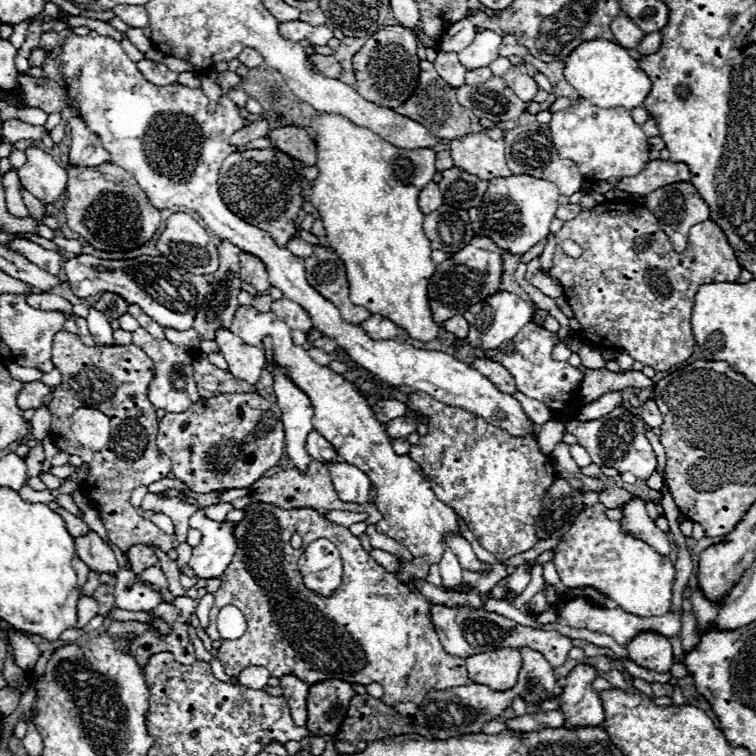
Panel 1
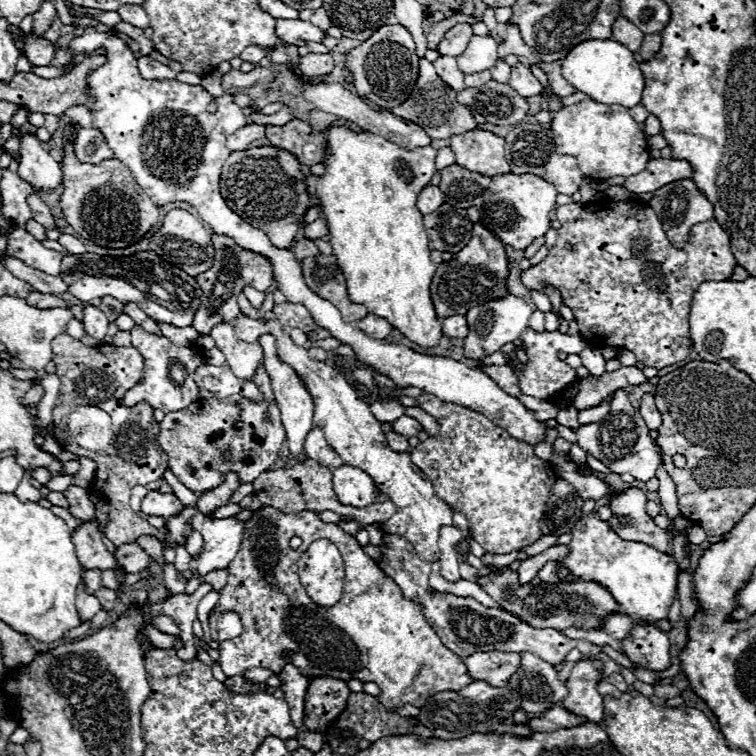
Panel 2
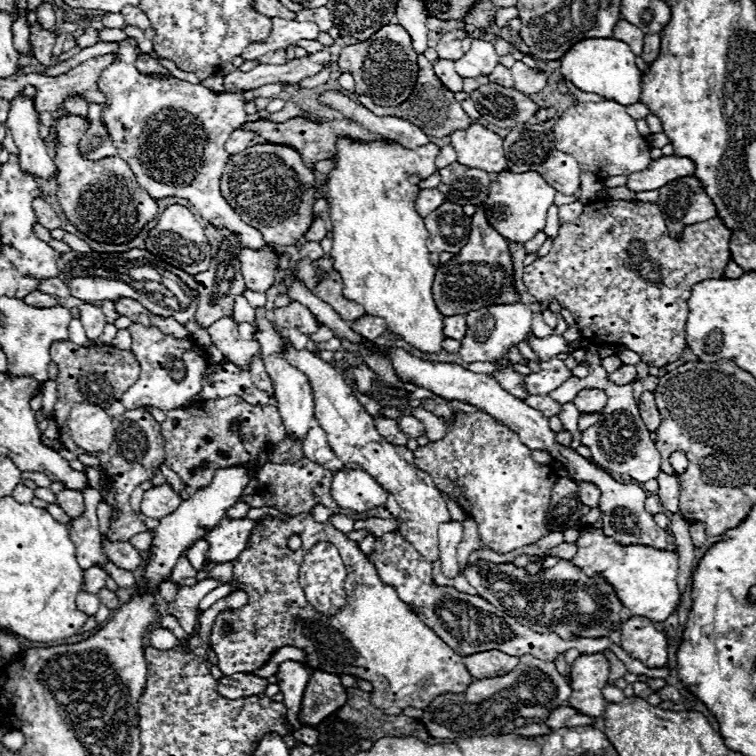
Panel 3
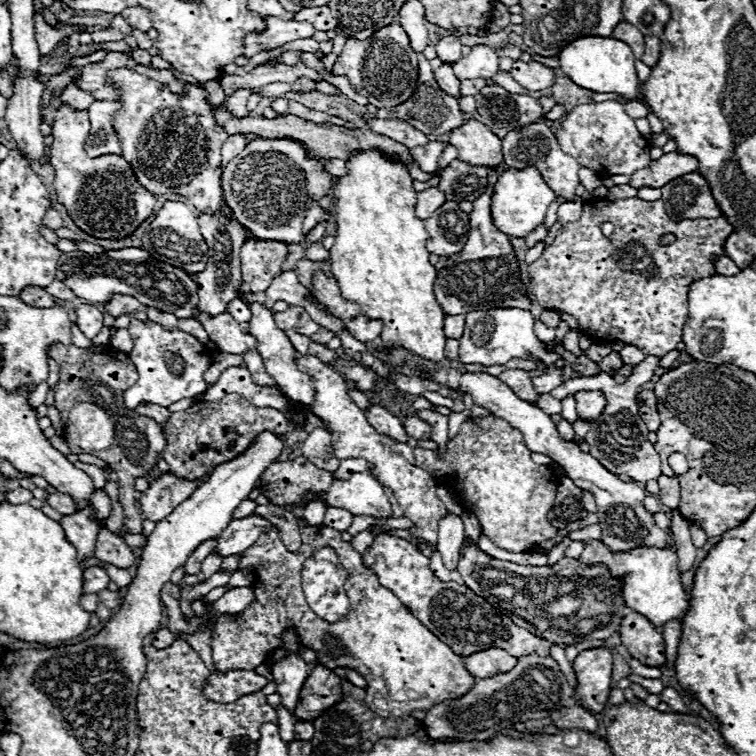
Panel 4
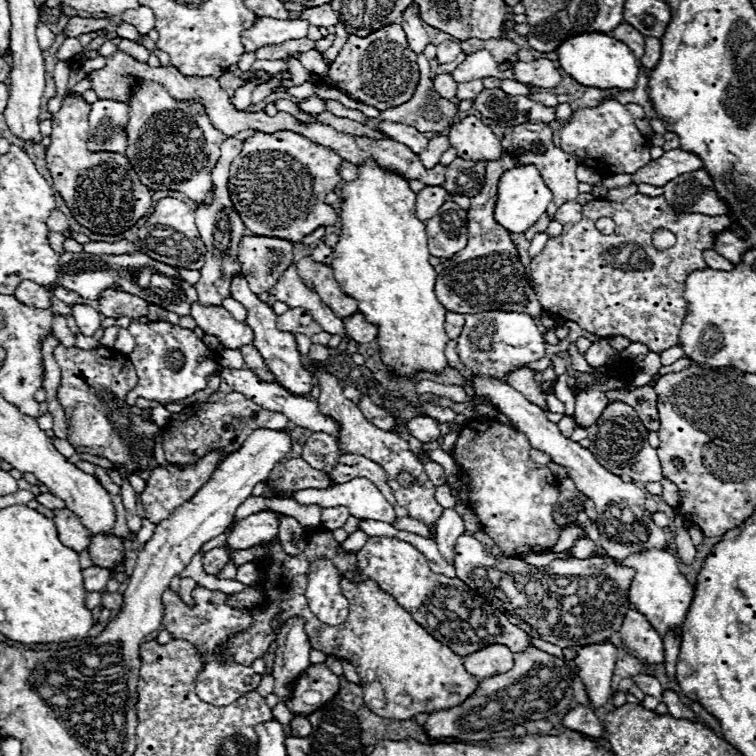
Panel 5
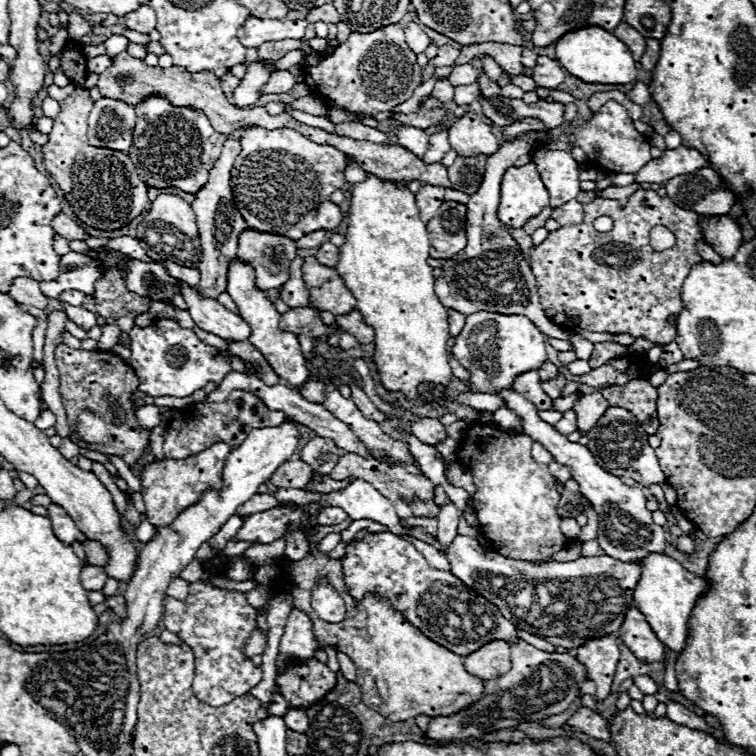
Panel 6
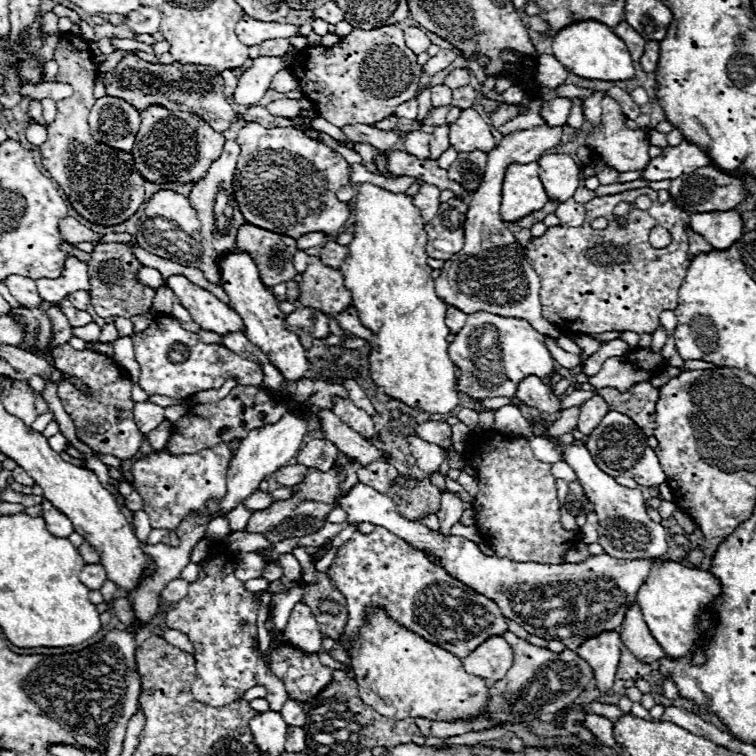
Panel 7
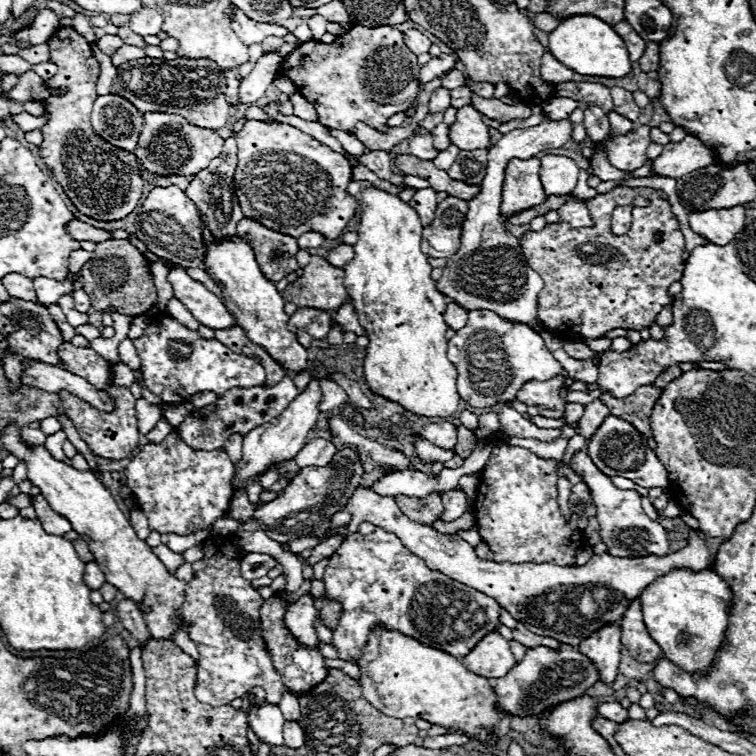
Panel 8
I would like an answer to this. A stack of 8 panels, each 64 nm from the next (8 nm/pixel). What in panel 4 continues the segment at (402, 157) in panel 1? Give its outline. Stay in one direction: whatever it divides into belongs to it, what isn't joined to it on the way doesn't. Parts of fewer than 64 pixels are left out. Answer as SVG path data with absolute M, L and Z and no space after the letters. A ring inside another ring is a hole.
M432 140L432 142L428 142L426 146L412 148L412 150L410 150L410 156L416 160L416 164L418 164L422 170L426 170L428 174L432 174L432 172L438 170L438 156L442 154L444 146L446 146L446 144ZM380 150L356 152L350 160L346 160L346 174L334 180L334 220L336 220L336 242L330 250L332 272L340 282L342 296L346 300L354 300L360 304L362 314L370 320L382 320L382 340L386 346L402 344L422 358L430 358L440 362L444 358L444 312L434 298L434 278L436 268L430 264L426 250L428 232L424 222L416 218L415 205L417 192L412 186L414 178L410 176L410 168L400 160L392 160L384 156Z

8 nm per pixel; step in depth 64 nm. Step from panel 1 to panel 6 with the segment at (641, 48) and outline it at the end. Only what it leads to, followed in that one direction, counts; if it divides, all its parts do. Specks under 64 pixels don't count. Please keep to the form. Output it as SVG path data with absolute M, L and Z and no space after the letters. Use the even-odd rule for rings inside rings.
M648 38L646 40L646 52L644 52L640 64L644 66L644 70L654 70L658 58L660 58L660 40Z

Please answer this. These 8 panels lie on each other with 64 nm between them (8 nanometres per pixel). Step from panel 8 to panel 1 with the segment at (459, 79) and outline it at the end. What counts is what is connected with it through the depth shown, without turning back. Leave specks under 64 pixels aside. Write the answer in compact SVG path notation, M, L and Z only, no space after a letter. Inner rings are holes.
M482 30L476 32L474 40L470 46L466 46L458 58L466 66L466 70L480 68L480 66L490 66L498 58L498 48L502 44L502 36L496 34L494 30Z

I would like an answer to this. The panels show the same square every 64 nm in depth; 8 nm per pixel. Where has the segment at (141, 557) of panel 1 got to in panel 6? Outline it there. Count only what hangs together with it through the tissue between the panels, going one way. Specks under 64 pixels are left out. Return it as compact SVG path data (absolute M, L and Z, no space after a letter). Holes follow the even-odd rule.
M86 540L84 550L86 550L86 556L88 556L88 564L106 566L106 562L108 562L106 546L102 546L100 542L94 542L94 540Z

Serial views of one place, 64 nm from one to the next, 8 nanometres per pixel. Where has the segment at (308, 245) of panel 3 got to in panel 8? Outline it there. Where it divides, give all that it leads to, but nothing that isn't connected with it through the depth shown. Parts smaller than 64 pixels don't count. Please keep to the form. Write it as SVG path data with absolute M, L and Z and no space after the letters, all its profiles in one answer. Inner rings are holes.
M340 244L340 246L336 246L336 248L330 248L324 258L326 258L328 264L332 264L332 266L336 266L336 268L342 268L344 264L348 264L348 262L354 258L354 250L352 250L352 246L348 246L348 244Z

